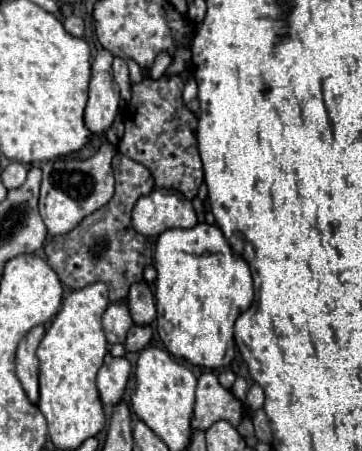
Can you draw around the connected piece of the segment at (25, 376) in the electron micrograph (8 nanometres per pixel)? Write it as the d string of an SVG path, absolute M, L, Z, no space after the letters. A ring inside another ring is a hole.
M37 325L33 327L25 337L23 341L19 343L19 349L17 349L17 377L29 397L29 401L33 405L37 405L39 401L39 385L37 385L37 377L39 377L39 359L35 355L37 351L37 345L41 343L45 335L45 327L43 325Z

